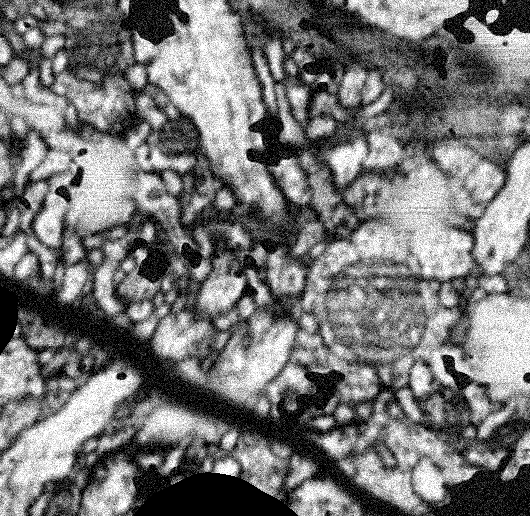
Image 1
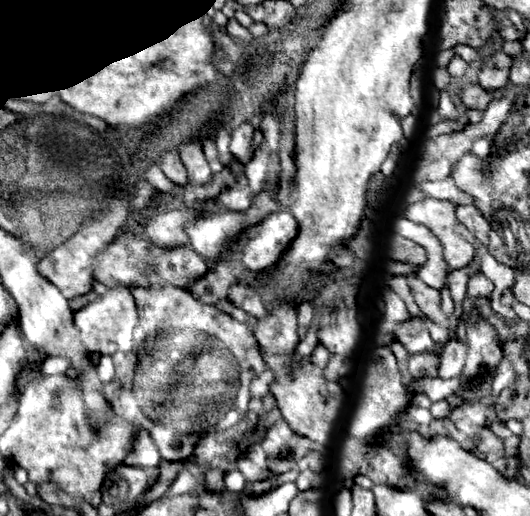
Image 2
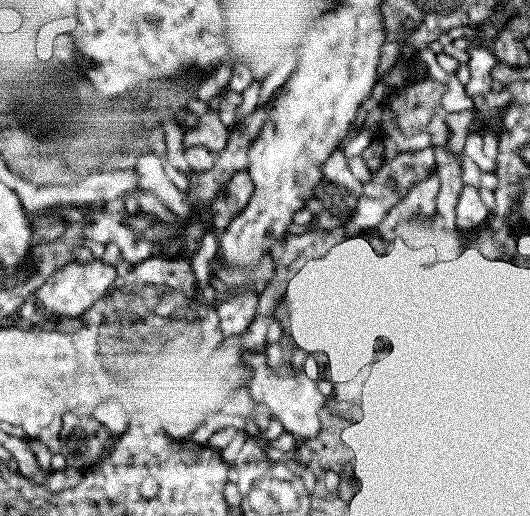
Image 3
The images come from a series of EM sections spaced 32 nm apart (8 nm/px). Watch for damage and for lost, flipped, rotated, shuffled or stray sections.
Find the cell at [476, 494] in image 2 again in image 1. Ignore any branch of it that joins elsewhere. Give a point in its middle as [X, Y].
[43, 454]

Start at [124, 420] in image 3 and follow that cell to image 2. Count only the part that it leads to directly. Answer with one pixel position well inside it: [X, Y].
[145, 456]

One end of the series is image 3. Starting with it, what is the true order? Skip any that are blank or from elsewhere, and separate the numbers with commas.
3, 1, 2

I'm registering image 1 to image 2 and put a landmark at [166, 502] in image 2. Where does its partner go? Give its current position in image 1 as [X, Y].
[411, 428]

